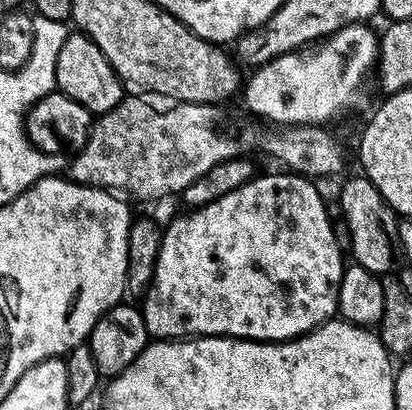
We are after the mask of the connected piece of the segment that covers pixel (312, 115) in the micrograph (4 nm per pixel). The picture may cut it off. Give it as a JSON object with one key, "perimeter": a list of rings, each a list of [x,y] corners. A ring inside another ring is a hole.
{"perimeter":[[[357,24],[347,26],[338,32],[329,34],[327,38],[301,48],[295,54],[283,54],[273,62],[259,67],[252,79],[245,81],[242,86],[242,99],[244,106],[252,114],[257,114],[257,119],[268,124],[275,124],[280,128],[290,126],[314,126],[328,124],[331,118],[344,114],[360,98],[360,89],[364,86],[368,74],[373,73],[376,56],[378,53],[378,34],[371,30],[371,25]]]}

